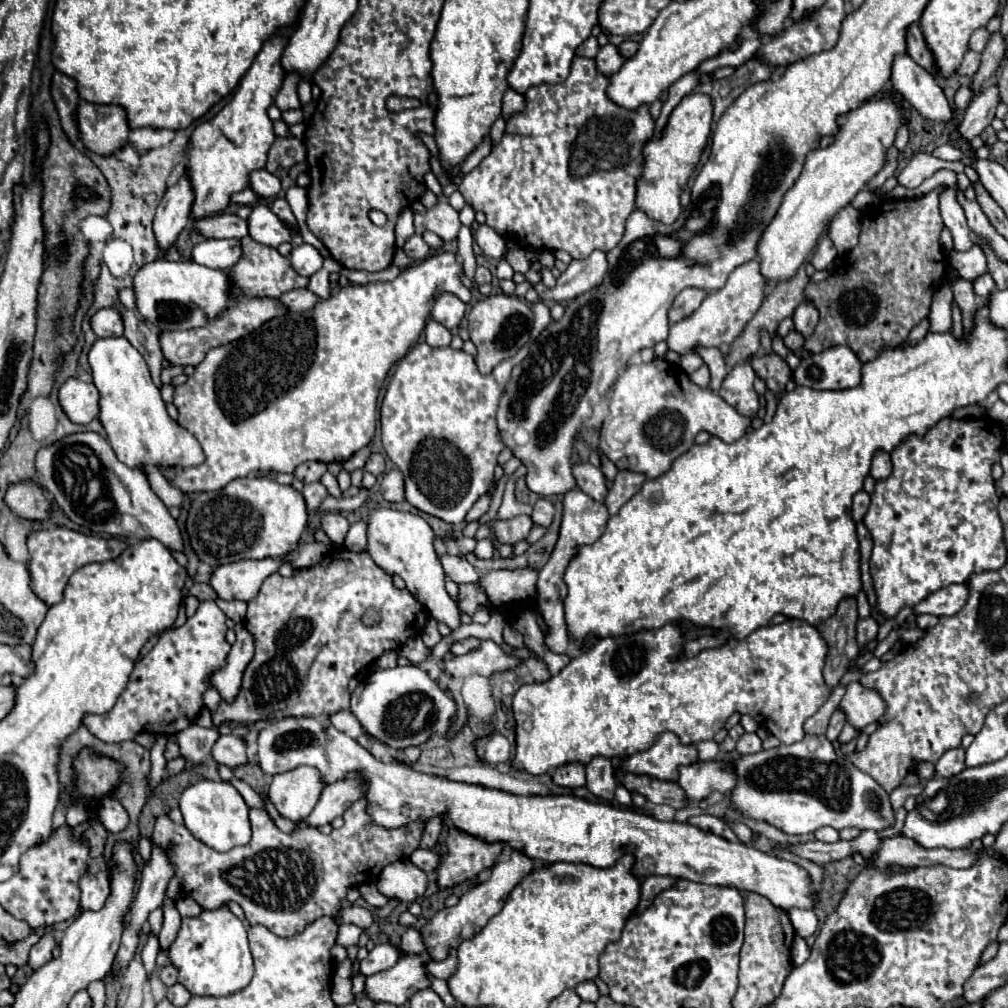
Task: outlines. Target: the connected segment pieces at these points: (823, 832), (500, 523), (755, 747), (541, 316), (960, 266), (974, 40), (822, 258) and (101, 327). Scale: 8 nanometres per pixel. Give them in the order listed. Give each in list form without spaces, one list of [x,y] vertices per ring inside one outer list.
[[[830,826],[818,828],[818,830],[814,832],[814,836],[816,836],[820,842],[838,842],[838,840],[840,840],[838,830],[834,830],[834,828],[830,828]]]
[[[516,516],[512,520],[494,520],[494,536],[502,544],[516,544],[524,540],[532,528],[530,516]]]
[[[744,732],[736,744],[736,750],[740,754],[756,754],[762,750],[762,740],[758,738],[758,734],[748,734]]]
[[[536,302],[534,304],[534,316],[536,316],[536,322],[534,322],[532,338],[536,338],[550,324],[550,310],[548,310],[548,306],[544,302]]]
[[[976,244],[968,252],[954,250],[950,258],[952,258],[952,266],[956,268],[958,276],[968,282],[974,282],[978,276],[982,276],[982,272],[986,272],[986,256]]]
[[[978,28],[978,30],[972,34],[972,38],[970,38],[970,42],[968,42],[968,48],[974,50],[974,52],[982,52],[984,46],[986,46],[986,42],[988,42],[988,38],[990,38],[990,32],[988,32],[986,28]]]
[[[822,236],[822,240],[816,246],[816,252],[812,256],[812,266],[816,270],[824,270],[828,264],[832,264],[834,258],[836,258],[836,246],[832,244],[832,240],[828,236]]]
[[[102,308],[90,318],[90,326],[98,338],[106,336],[122,336],[124,334],[124,324],[120,314],[114,308]]]

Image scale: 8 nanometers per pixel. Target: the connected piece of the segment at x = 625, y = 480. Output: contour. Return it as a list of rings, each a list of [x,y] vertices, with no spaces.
[[[630,470],[618,472],[618,476],[612,484],[612,490],[608,492],[608,496],[604,500],[610,516],[614,516],[622,508],[622,504],[626,504],[642,488],[644,480],[646,480],[646,476],[638,474],[638,472],[630,472]]]

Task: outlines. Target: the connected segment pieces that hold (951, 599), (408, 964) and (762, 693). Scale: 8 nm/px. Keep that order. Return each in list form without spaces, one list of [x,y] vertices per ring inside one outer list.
[[[950,584],[950,588],[940,588],[932,592],[926,600],[914,606],[914,614],[934,614],[934,616],[954,616],[968,600],[966,584]]]
[[[426,952],[420,956],[408,954],[406,958],[400,958],[394,968],[368,976],[364,994],[374,1002],[390,1002],[396,1006],[406,1004],[414,992],[430,988],[430,980],[424,972],[424,962],[430,962]]]
[[[786,620],[778,626],[754,630],[742,642],[730,640],[722,648],[702,650],[694,658],[672,660],[672,654],[680,654],[682,640],[682,628],[678,624],[666,624],[658,630],[644,630],[618,638],[602,638],[590,652],[584,650],[578,658],[570,660],[556,676],[518,688],[512,698],[516,754],[510,766],[540,776],[564,764],[588,764],[594,756],[628,758],[634,752],[650,748],[666,730],[674,732],[682,744],[712,740],[734,712],[752,716],[782,744],[794,744],[804,738],[804,720],[816,714],[832,692],[822,678],[828,646],[812,624]]]

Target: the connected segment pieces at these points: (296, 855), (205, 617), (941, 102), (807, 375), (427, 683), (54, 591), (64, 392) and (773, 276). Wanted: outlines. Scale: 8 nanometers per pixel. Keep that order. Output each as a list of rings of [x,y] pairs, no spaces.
[[[364,796],[344,812],[344,826],[340,830],[332,830],[332,834],[328,836],[316,828],[304,826],[302,822],[298,822],[298,828],[292,834],[284,834],[278,830],[278,826],[270,820],[270,816],[264,810],[256,808],[250,810],[250,824],[252,840],[248,844],[236,846],[228,852],[216,852],[202,844],[200,840],[196,840],[186,826],[172,822],[168,816],[158,816],[150,842],[152,846],[158,846],[162,850],[166,848],[168,860],[174,866],[174,874],[182,880],[182,896],[194,898],[204,910],[220,908],[224,902],[230,900],[238,902],[240,908],[244,910],[244,918],[248,924],[262,924],[282,938],[302,932],[308,924],[322,916],[334,916],[338,912],[340,902],[346,900],[348,888],[366,882],[370,876],[378,878],[386,864],[410,858],[410,854],[418,848],[424,830],[424,822],[420,820],[396,830],[376,826],[366,812]]]
[[[200,602],[196,614],[182,628],[164,632],[156,646],[136,664],[114,708],[106,714],[86,716],[84,726],[102,742],[124,742],[140,732],[176,734],[194,724],[204,706],[202,692],[210,688],[206,682],[210,672],[226,664],[230,652],[226,630],[226,614],[216,602]]]
[[[908,54],[894,56],[890,80],[894,90],[898,90],[906,98],[906,102],[914,106],[922,116],[936,122],[948,122],[954,118],[954,112],[936,76],[918,66]]]
[[[834,346],[800,362],[794,370],[794,382],[816,390],[854,388],[862,380],[862,362],[850,348]]]
[[[396,666],[392,670],[376,670],[366,676],[350,696],[350,710],[360,726],[372,738],[390,748],[418,746],[434,732],[446,736],[450,718],[456,712],[454,700],[418,666]]]
[[[54,526],[54,528],[42,528],[42,530],[34,530],[28,534],[28,552],[30,552],[30,562],[28,562],[28,572],[30,572],[30,586],[32,592],[46,602],[48,606],[58,604],[62,600],[64,594],[64,586],[68,582],[68,578],[74,574],[74,570],[78,570],[80,566],[92,564],[92,562],[108,562],[114,560],[116,556],[122,554],[122,550],[126,548],[126,544],[118,538],[98,538],[98,536],[88,536],[82,534],[78,530],[70,530],[70,528],[62,528],[62,526]]]
[[[68,378],[60,386],[58,402],[74,424],[90,424],[100,412],[96,386],[80,382],[78,378]]]
[[[886,90],[884,100],[870,100],[858,110],[840,116],[840,132],[834,136],[834,142],[828,148],[818,148],[806,156],[798,180],[782,198],[774,220],[766,226],[758,242],[760,274],[766,282],[790,280],[812,252],[818,238],[826,232],[838,210],[848,206],[856,192],[860,192],[866,182],[882,170],[886,150],[894,144],[902,116],[904,112],[898,110],[890,90]]]

